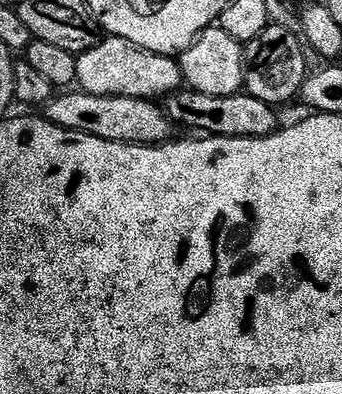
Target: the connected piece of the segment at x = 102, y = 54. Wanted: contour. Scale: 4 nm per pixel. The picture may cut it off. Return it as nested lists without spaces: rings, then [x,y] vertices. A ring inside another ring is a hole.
[[[104,37],[99,45],[77,58],[77,86],[84,94],[159,100],[183,85],[183,68],[174,57],[143,50],[123,38]]]

